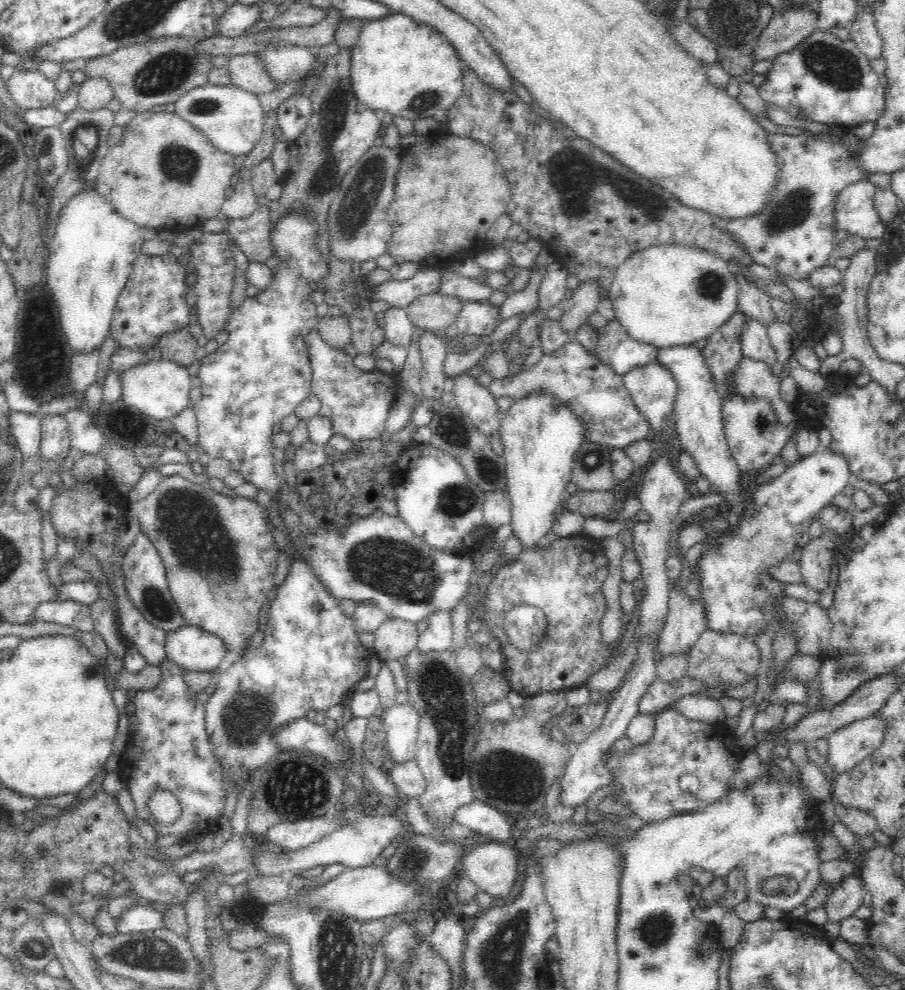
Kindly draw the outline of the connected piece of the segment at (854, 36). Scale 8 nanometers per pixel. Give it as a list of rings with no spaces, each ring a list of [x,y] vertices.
[[[858,9],[856,18],[849,29],[851,40],[870,61],[883,56],[883,40],[877,31],[874,15],[870,11]]]

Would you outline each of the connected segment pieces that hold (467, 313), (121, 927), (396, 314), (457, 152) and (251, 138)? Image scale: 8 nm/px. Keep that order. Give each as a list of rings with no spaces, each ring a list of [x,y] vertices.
[[[468,301],[456,320],[456,333],[458,336],[490,335],[499,326],[498,320],[499,308],[492,308],[487,301]]]
[[[130,905],[124,914],[115,919],[118,932],[122,934],[141,933],[162,927],[160,909],[156,906]]]
[[[395,308],[382,312],[379,316],[380,327],[384,335],[394,345],[409,347],[414,343],[416,328],[408,319],[408,312],[405,308]]]
[[[448,133],[445,136],[438,134],[433,138],[423,140],[422,143],[402,149],[401,157],[400,170],[398,171],[395,184],[395,195],[390,206],[387,208],[387,217],[392,225],[392,236],[388,242],[386,252],[396,259],[396,263],[416,262],[416,264],[421,265],[422,268],[433,266],[435,269],[440,270],[446,266],[446,260],[458,260],[458,252],[470,252],[472,246],[478,248],[480,244],[484,246],[486,239],[488,240],[486,233],[496,220],[507,212],[507,204],[511,199],[509,180],[504,174],[504,169],[498,162],[498,157],[496,157],[494,151],[482,145],[482,143],[479,143],[476,139],[454,136]]]
[[[206,83],[184,92],[173,104],[176,115],[205,134],[214,147],[228,154],[248,154],[262,136],[265,113],[258,96],[232,84],[222,86]]]

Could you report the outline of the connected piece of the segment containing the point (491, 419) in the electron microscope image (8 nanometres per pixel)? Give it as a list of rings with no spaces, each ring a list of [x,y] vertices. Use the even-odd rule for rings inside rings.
[[[461,373],[449,381],[449,388],[454,391],[457,409],[474,423],[478,431],[488,438],[499,432],[505,414],[499,411],[488,387],[478,385],[476,378]]]

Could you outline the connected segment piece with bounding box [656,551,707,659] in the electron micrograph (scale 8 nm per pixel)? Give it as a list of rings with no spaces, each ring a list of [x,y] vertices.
[[[671,551],[670,556],[666,559],[666,572],[669,578],[669,611],[667,619],[663,626],[663,631],[659,634],[656,646],[656,654],[658,658],[663,659],[668,655],[683,655],[690,652],[693,644],[698,640],[698,637],[707,629],[706,628],[706,613],[704,613],[704,605],[702,599],[692,601],[686,597],[682,589],[676,591],[674,582],[680,576],[682,564],[680,564],[677,554]]]

